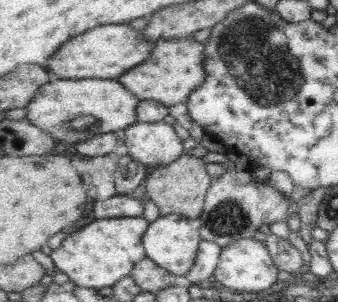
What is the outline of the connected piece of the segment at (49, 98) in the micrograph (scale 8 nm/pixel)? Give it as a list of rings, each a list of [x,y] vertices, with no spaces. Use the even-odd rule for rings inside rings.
[[[53,77],[28,105],[27,118],[58,139],[57,153],[73,159],[81,156],[75,136],[118,133],[122,129],[126,130],[140,121],[138,107],[141,102],[142,99],[119,80]]]

